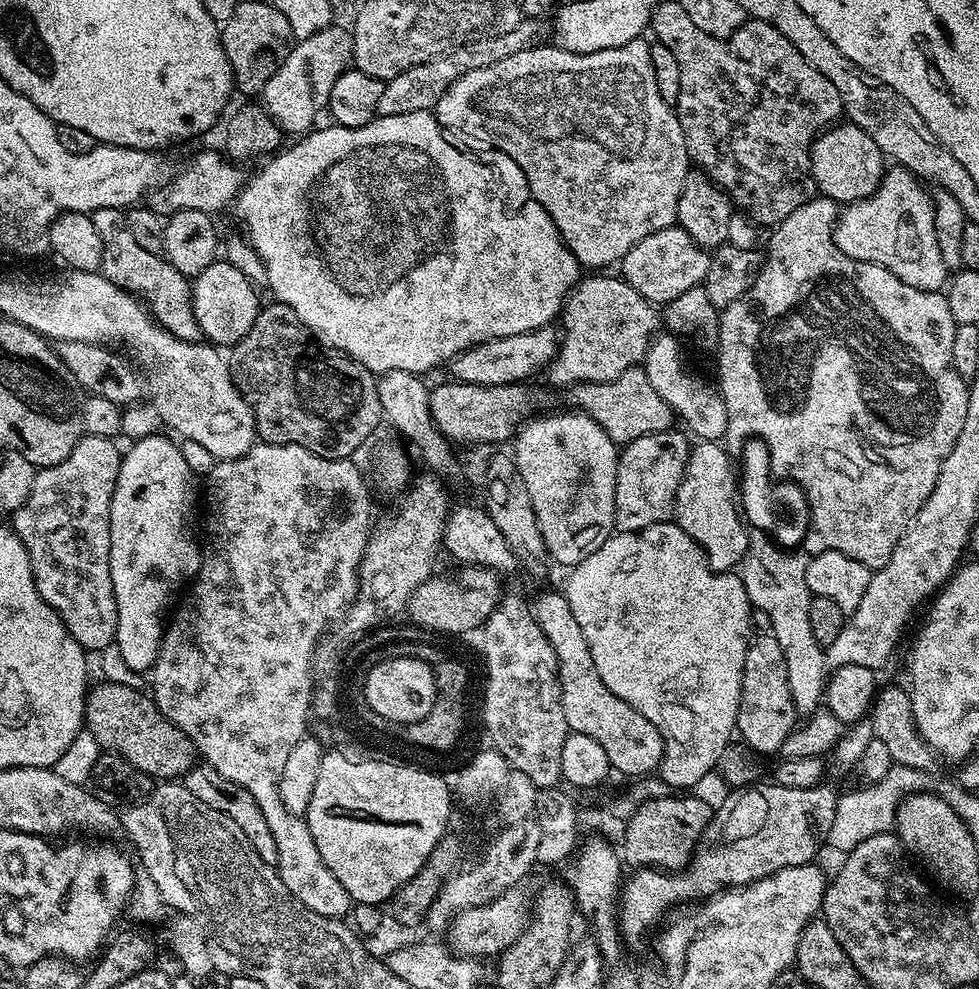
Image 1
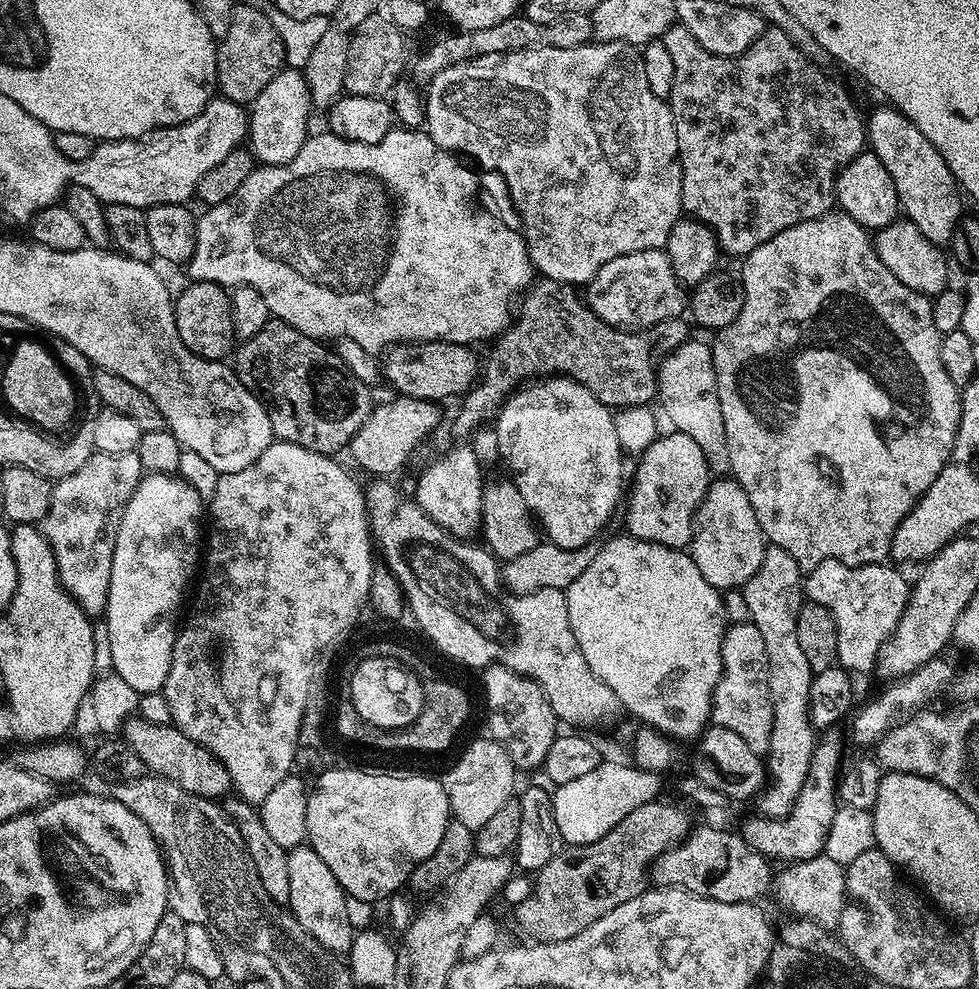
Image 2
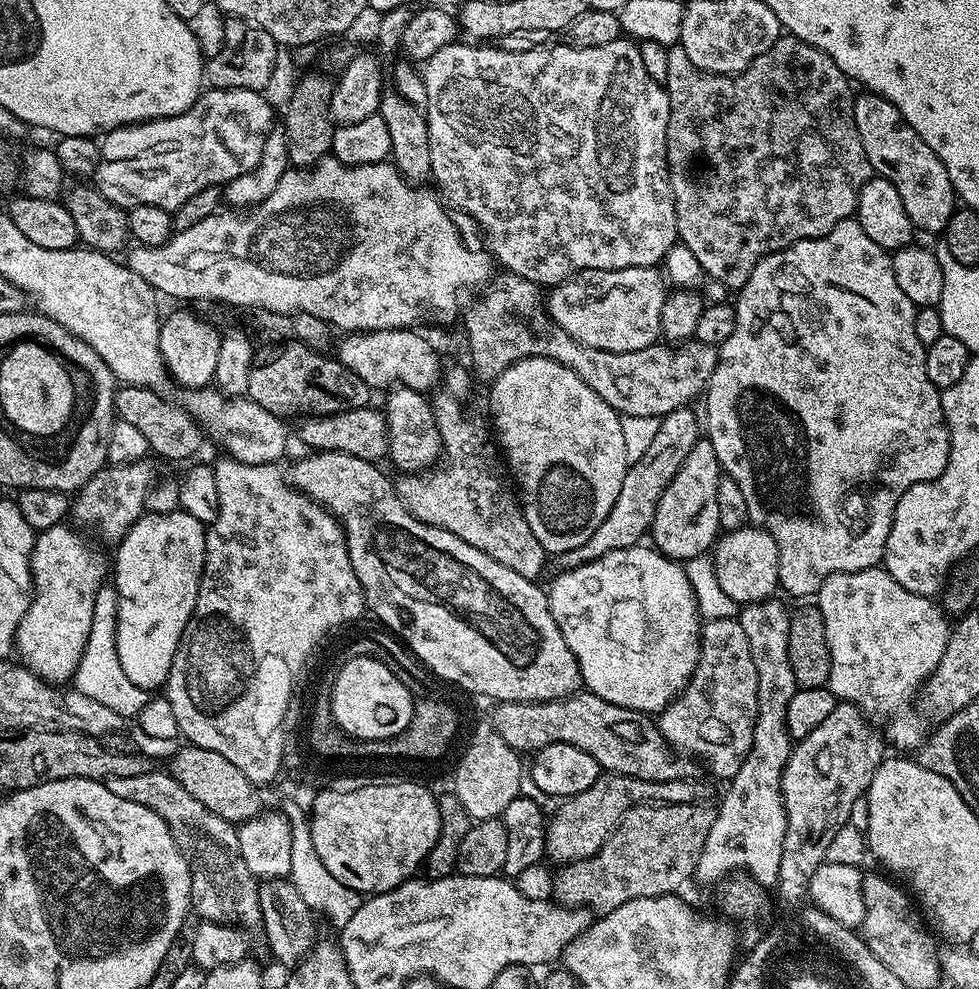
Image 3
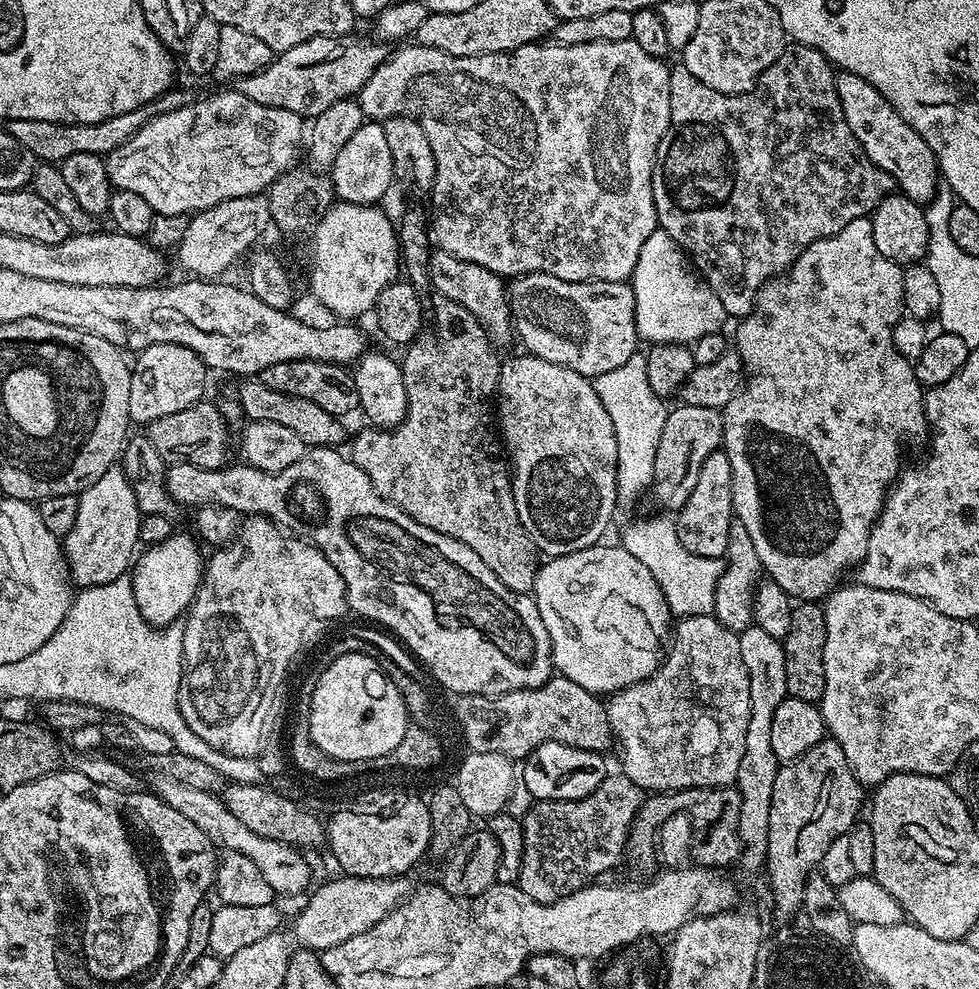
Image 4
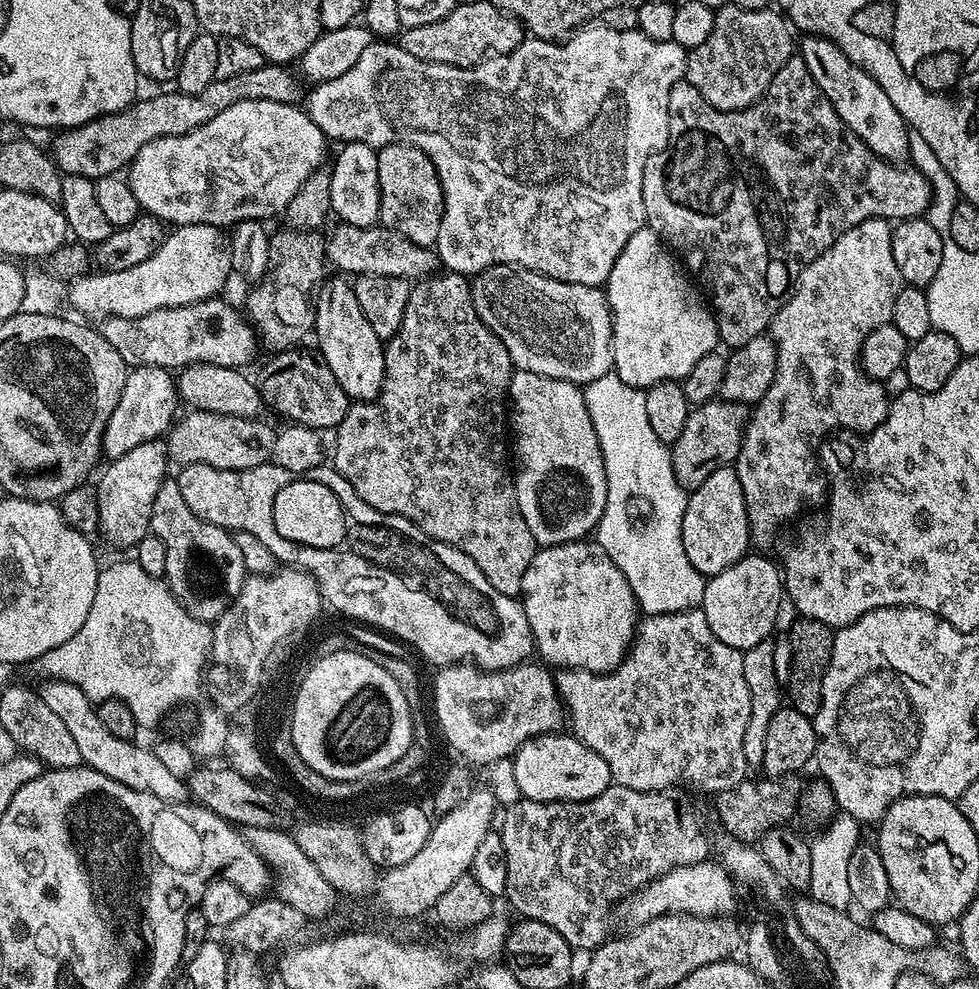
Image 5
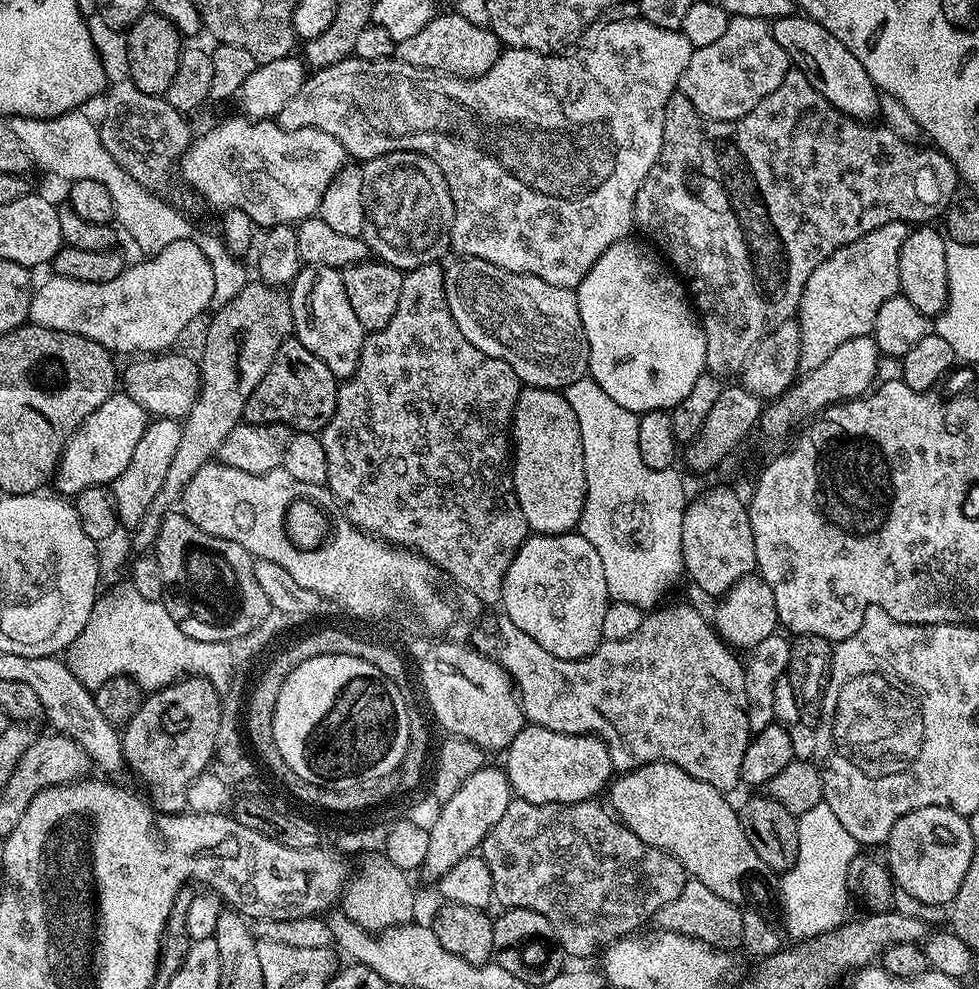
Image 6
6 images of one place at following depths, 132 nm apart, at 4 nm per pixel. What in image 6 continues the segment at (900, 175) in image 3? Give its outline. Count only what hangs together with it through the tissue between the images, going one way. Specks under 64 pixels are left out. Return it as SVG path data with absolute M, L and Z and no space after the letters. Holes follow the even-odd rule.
M803 14L780 16L771 21L771 26L778 46L786 50L789 61L806 74L810 86L814 86L826 102L830 102L842 115L855 120L872 122L879 117L881 93L876 83L870 78L866 66L862 66L862 62L858 62L858 58L854 58L854 54L850 54L850 50L846 50L830 30L826 30L826 26Z

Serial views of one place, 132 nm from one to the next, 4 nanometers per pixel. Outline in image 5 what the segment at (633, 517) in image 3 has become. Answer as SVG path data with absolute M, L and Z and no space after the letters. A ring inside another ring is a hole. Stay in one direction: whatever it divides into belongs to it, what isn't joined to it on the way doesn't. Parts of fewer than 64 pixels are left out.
M708 398L689 411L682 432L671 445L672 469L676 480L685 489L697 488L715 468L728 466L740 452L740 442L744 438L744 425L750 415L743 404L723 398Z

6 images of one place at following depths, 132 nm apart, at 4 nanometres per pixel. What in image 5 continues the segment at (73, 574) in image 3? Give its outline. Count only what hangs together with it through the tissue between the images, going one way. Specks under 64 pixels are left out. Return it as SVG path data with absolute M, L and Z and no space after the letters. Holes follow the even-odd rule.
M163 439L151 440L111 461L104 473L99 473L96 484L98 516L101 537L105 536L116 548L131 549L150 532L150 510L154 510L154 498L158 488L169 475L168 445Z

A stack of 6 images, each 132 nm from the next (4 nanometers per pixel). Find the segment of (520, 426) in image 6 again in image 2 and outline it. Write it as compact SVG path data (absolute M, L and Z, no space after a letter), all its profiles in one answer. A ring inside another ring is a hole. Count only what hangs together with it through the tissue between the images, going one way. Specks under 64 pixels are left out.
M546 376L533 379L516 389L496 413L499 459L509 468L511 479L518 486L526 506L538 521L543 535L563 548L585 548L608 524L620 491L625 491L625 453L618 446L618 430L614 430L614 412L586 386L569 376Z

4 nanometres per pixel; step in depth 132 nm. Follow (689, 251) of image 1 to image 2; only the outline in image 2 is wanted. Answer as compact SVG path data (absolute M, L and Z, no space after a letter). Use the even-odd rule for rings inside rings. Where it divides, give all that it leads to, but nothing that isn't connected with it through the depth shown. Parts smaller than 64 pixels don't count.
M664 248L638 250L606 262L586 285L586 303L591 312L611 328L647 330L658 322L675 320L686 308L686 288L671 268Z

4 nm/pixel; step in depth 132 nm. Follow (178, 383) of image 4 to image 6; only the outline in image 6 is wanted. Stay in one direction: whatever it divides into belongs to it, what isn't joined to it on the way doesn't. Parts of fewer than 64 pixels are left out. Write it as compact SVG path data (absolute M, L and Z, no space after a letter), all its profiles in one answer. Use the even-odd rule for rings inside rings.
M123 390L113 392L106 402L102 402L102 406L98 406L98 410L94 410L94 414L80 423L76 433L68 439L54 477L55 491L61 497L74 498L90 486L111 485L118 474L130 466L130 458L134 458L134 450L138 442L142 442L142 434L148 429L149 423L148 411L138 406L134 398L130 398Z

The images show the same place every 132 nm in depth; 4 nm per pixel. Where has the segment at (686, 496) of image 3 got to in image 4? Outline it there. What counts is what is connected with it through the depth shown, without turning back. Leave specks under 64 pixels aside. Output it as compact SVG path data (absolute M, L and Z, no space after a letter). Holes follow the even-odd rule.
M717 450L702 462L702 470L698 474L698 483L694 485L690 498L686 498L686 506L675 513L678 542L690 550L690 554L702 554L702 558L721 558L727 550L729 528L734 513L732 511L732 475L730 474L730 458L726 458L723 450Z

